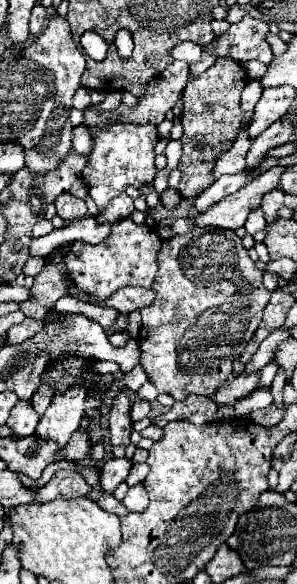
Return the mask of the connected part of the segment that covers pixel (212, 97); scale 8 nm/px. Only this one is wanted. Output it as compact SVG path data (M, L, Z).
M217 58L215 64L201 76L189 76L187 86L183 90L183 112L181 112L183 156L179 162L179 170L183 174L183 180L179 184L179 192L183 198L195 198L213 184L211 168L215 158L223 150L227 150L239 134L241 126L239 96L247 80L249 76L245 68L231 58Z

